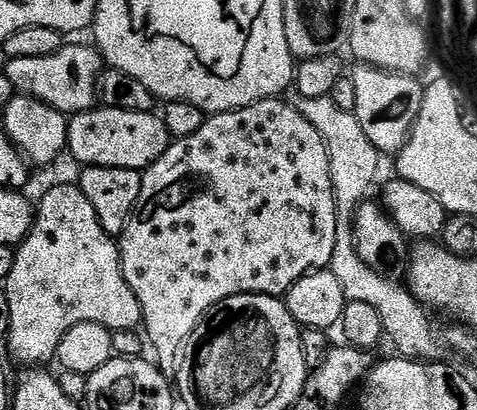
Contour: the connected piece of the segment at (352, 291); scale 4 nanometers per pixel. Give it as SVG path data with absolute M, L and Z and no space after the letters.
M333 96L320 99L298 97L296 107L316 131L320 131L320 139L324 139L328 151L328 167L332 175L332 191L338 208L338 226L336 227L336 251L332 251L332 259L328 272L336 275L340 287L344 290L347 301L368 303L368 307L380 315L382 332L387 342L394 344L394 353L412 361L438 363L443 360L442 345L430 326L428 310L421 305L405 284L397 285L385 277L385 272L368 267L354 246L354 217L363 201L367 200L370 188L378 177L378 160L380 154L372 147L368 135L364 135L364 127L360 127L360 119L354 112L344 111L344 107L336 107Z

